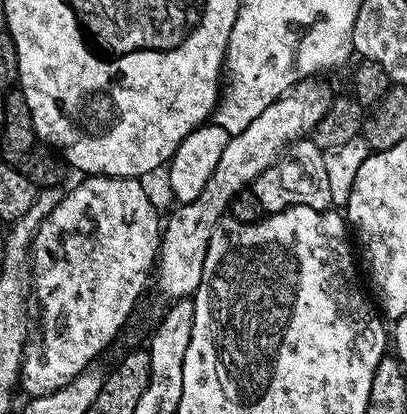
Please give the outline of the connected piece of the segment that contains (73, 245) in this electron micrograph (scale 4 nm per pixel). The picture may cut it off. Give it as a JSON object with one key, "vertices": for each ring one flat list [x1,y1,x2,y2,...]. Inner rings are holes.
{"vertices":[[89,175,84,178,82,185,74,187,70,193,66,192,61,201,43,219,43,223,38,227,33,235,33,244,29,251,29,261,31,262,31,293,37,296,37,301,41,304,41,342,38,345,30,344,26,348,25,355,21,359,21,372,19,374,20,388,25,388,30,398,51,395,52,392,59,391,65,387,69,381,75,379,81,373,92,366,93,360,112,343,117,337,117,332,125,325,125,320,133,313,133,308,137,305,137,300,141,297,141,292,145,289,145,284,150,284,151,270,158,259,158,249,161,245,162,218,157,218,157,209,153,206,153,201,149,198,147,190,141,186,140,180,131,177,103,177,100,175]]}

